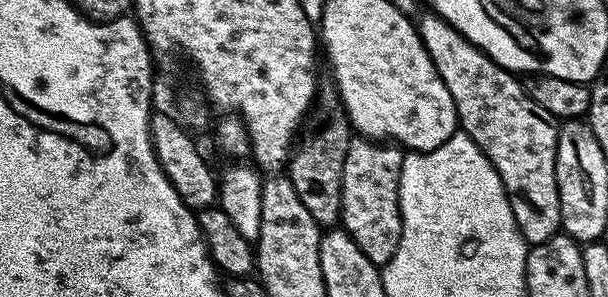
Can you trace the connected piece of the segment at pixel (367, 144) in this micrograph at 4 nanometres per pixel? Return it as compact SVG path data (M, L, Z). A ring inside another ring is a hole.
M367 138L353 139L350 150L346 150L346 162L342 166L342 210L340 220L344 231L358 242L358 250L370 258L377 266L383 266L394 258L398 242L402 238L402 218L400 217L400 175L405 153L395 143L377 142Z

